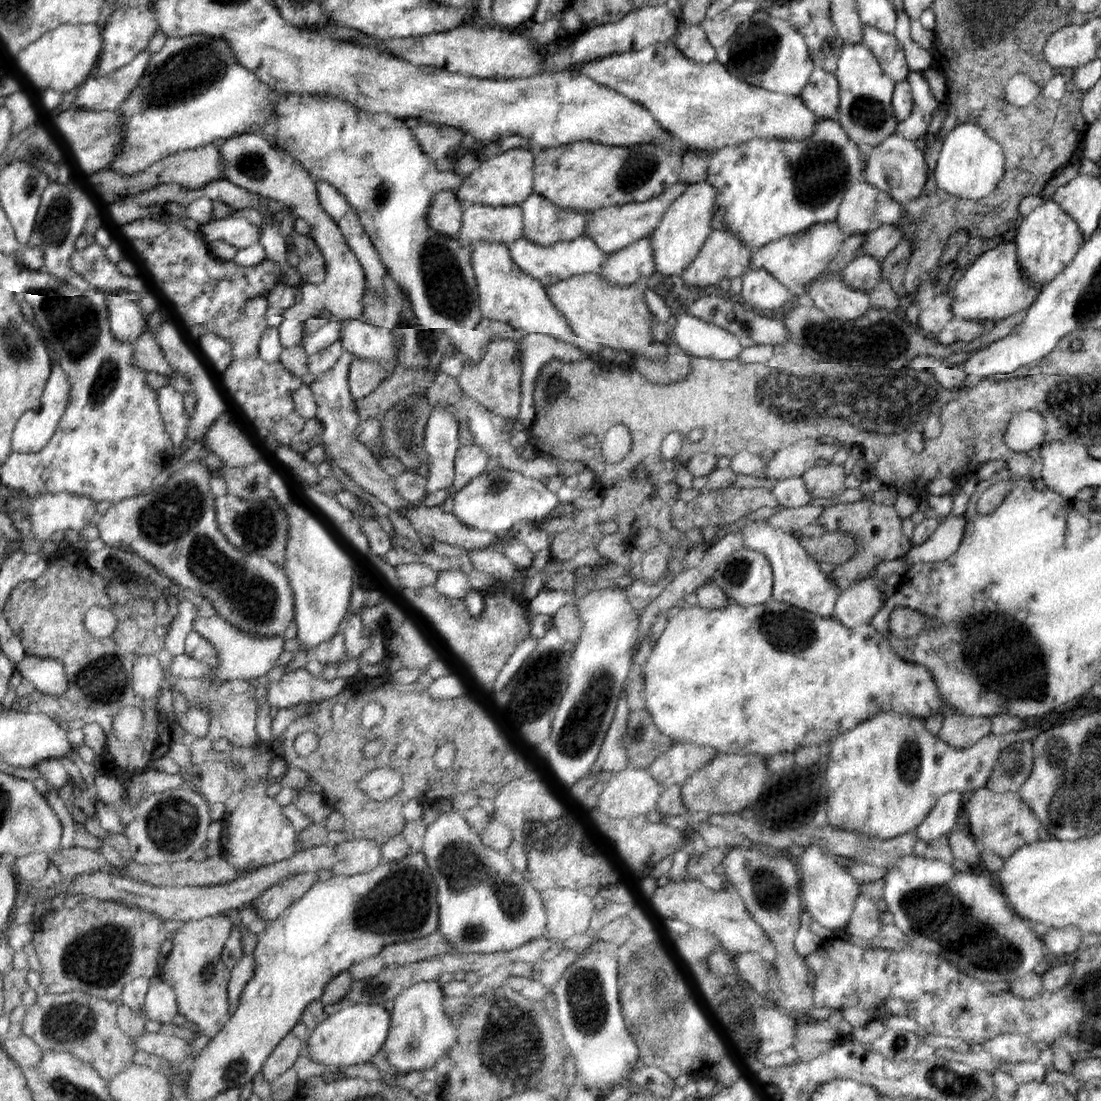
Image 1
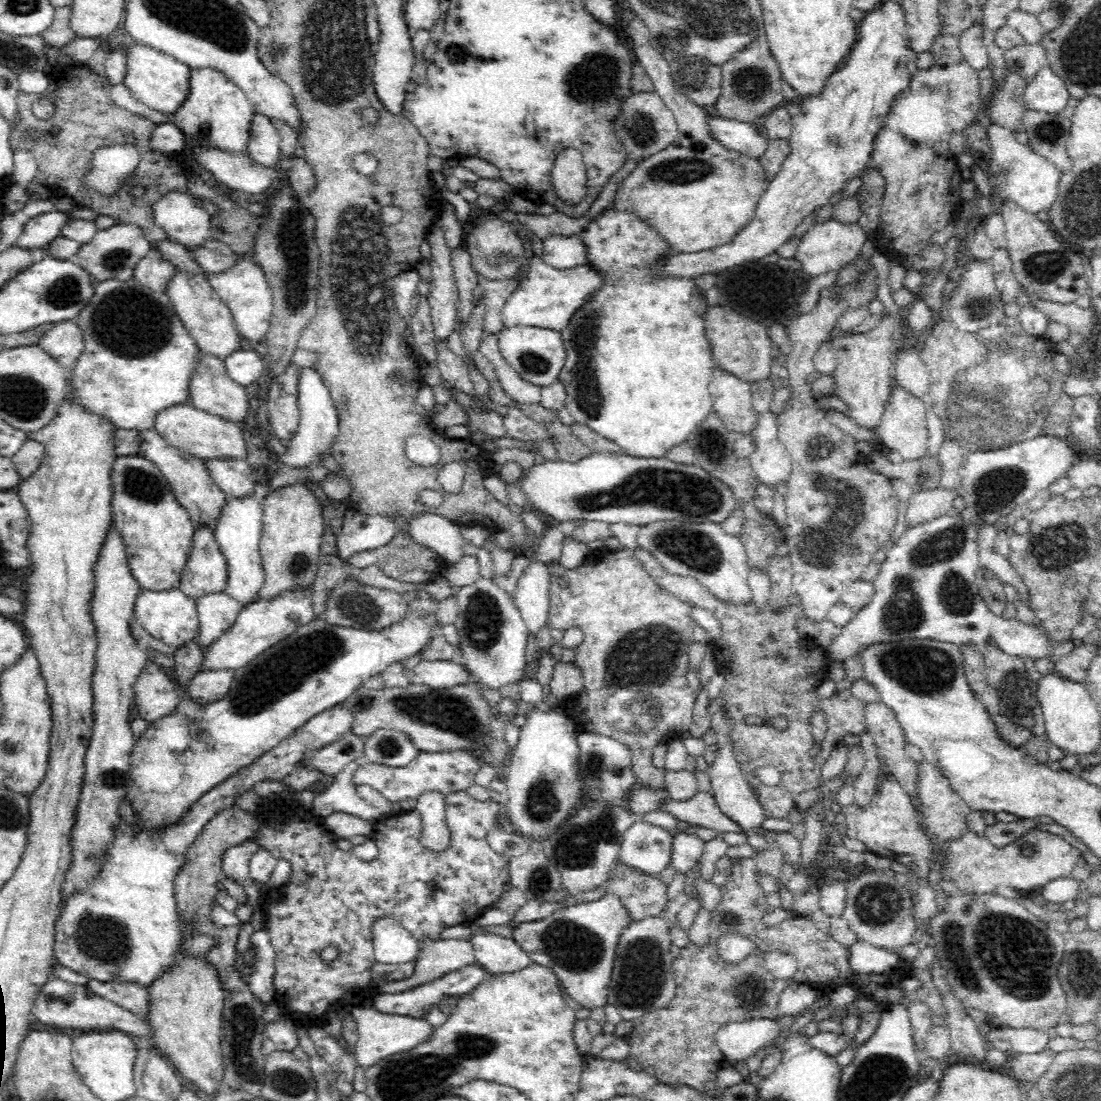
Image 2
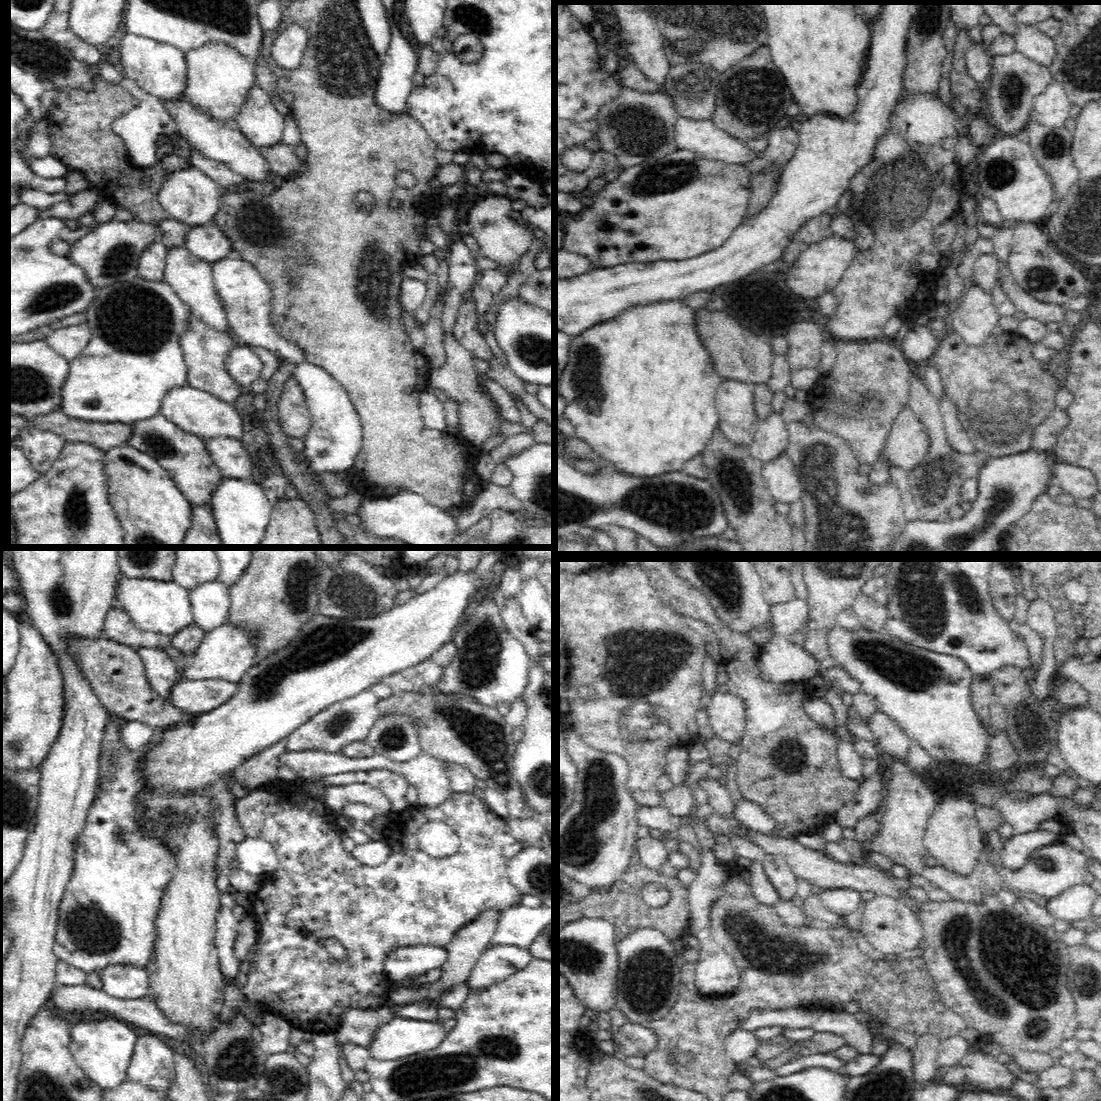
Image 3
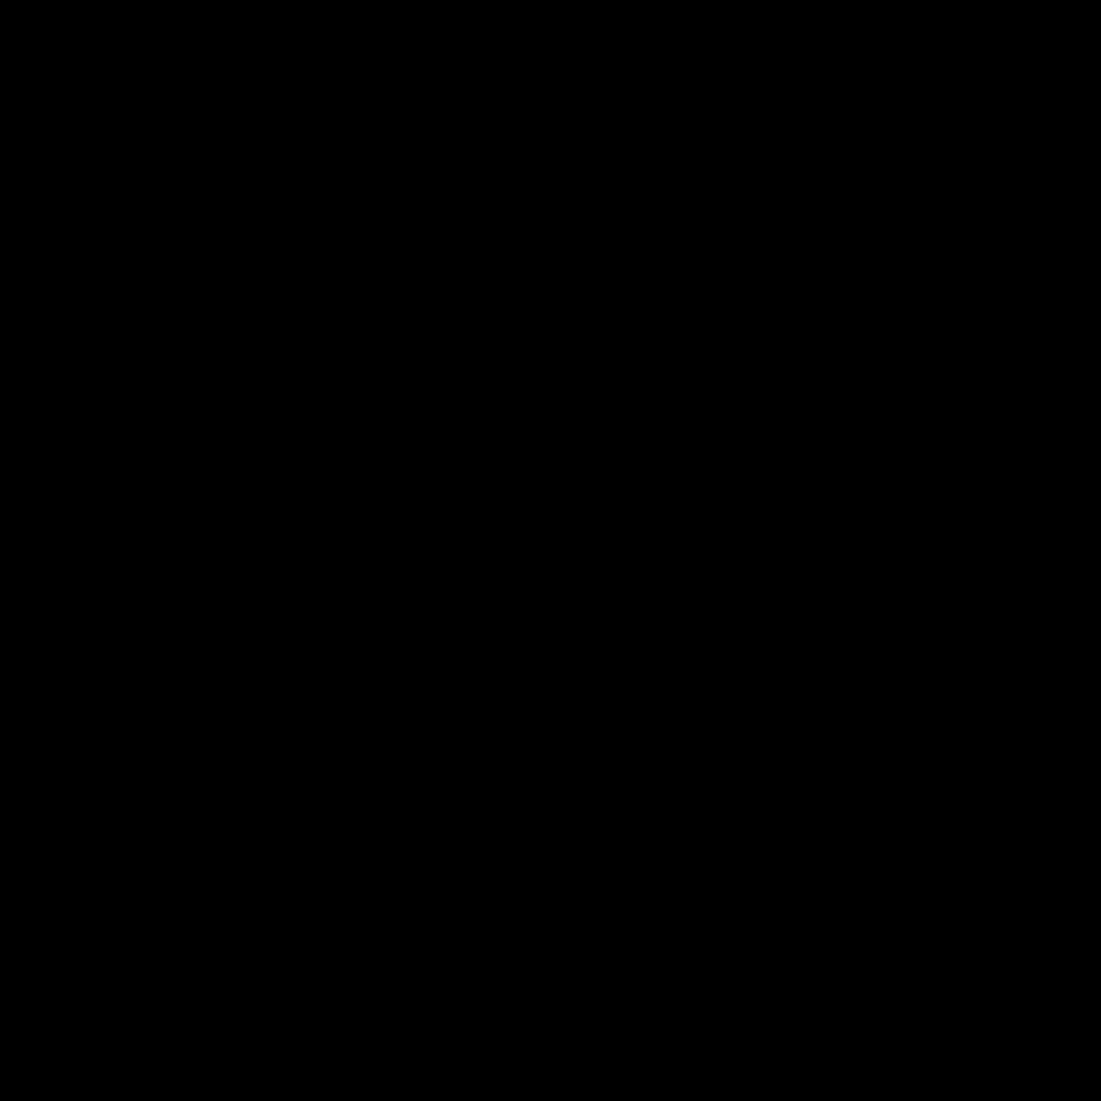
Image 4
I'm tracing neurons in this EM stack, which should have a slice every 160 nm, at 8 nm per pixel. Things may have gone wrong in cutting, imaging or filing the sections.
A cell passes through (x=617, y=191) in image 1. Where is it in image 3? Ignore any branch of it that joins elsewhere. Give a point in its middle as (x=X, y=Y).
(x=154, y=514)

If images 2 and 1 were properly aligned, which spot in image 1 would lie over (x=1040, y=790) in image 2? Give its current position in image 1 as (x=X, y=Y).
(x=264, y=1001)

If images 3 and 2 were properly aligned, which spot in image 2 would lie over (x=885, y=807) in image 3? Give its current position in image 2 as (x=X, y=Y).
(x=876, y=796)

